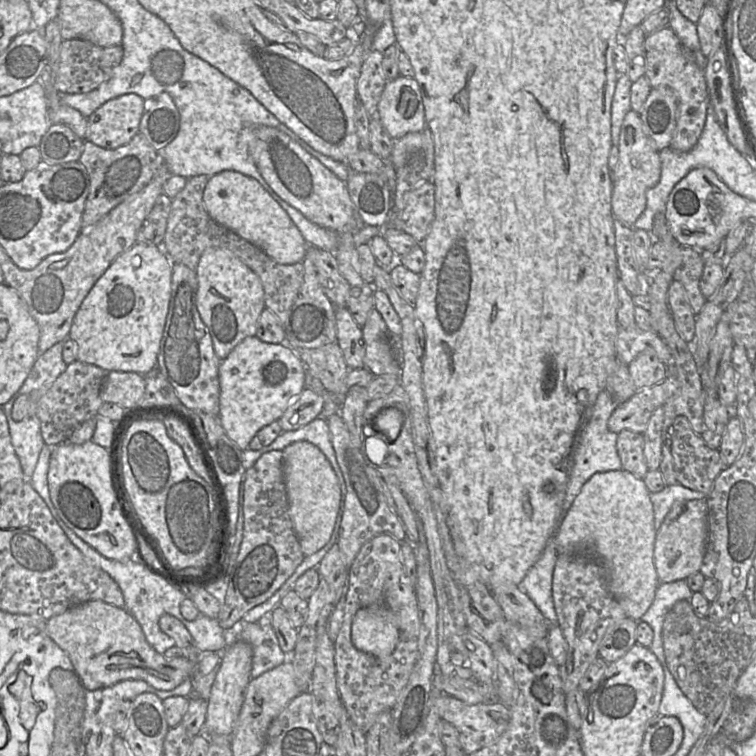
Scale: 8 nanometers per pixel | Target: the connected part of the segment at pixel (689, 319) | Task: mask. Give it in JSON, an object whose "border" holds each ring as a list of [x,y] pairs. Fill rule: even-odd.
{"border":[[[674,280],[668,289],[668,303],[680,337],[688,344],[695,339],[696,314],[690,306],[682,283]]]}

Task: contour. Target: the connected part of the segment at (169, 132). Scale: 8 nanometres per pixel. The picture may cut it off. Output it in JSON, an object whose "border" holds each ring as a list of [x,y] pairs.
{"border":[[[168,93],[144,100],[139,132],[156,151],[161,152],[176,137],[179,126],[180,114]]]}

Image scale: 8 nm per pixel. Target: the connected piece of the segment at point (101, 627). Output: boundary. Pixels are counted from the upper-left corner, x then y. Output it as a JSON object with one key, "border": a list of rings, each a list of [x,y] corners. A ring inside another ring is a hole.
{"border":[[[100,600],[74,606],[47,620],[46,631],[70,658],[87,690],[112,686],[123,680],[143,680],[157,690],[172,690],[190,678],[195,667],[185,656],[167,659],[146,640],[137,620],[125,609]]]}

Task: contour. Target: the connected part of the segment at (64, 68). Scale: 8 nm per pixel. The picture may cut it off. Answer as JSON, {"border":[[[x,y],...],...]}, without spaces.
{"border":[[[83,39],[63,40],[54,86],[60,94],[90,92],[110,78],[112,70],[119,65],[122,58],[121,45],[101,47]]]}

